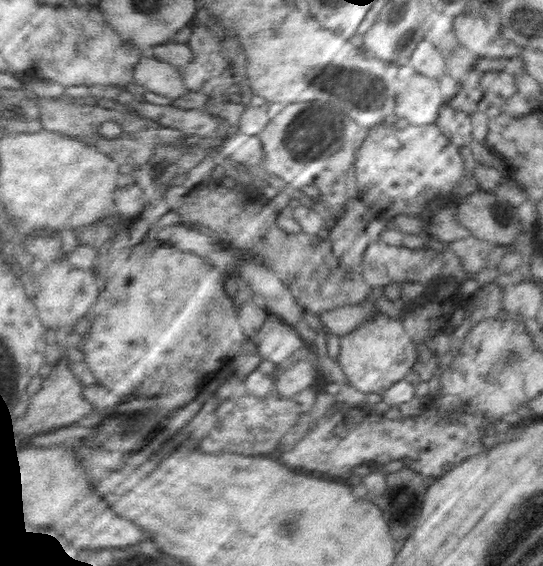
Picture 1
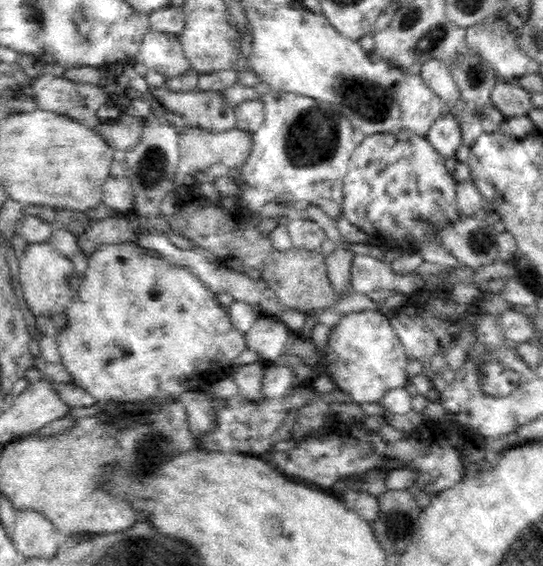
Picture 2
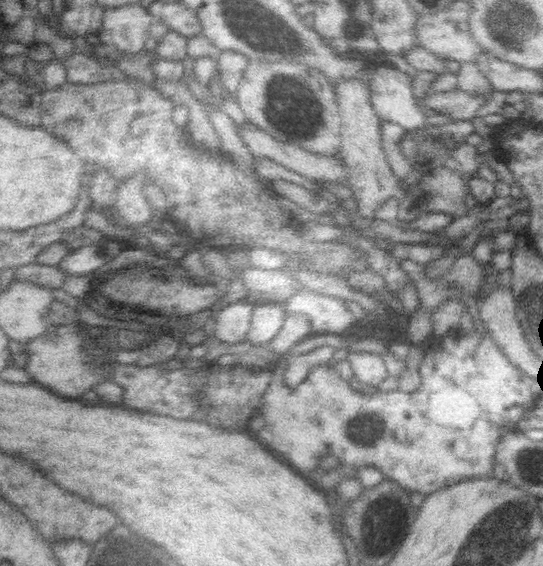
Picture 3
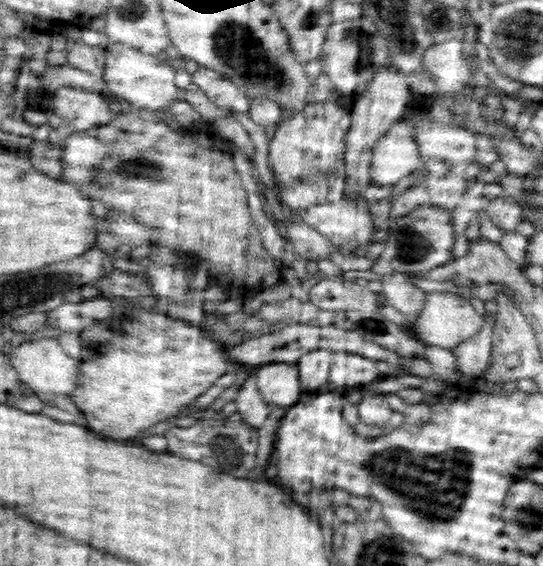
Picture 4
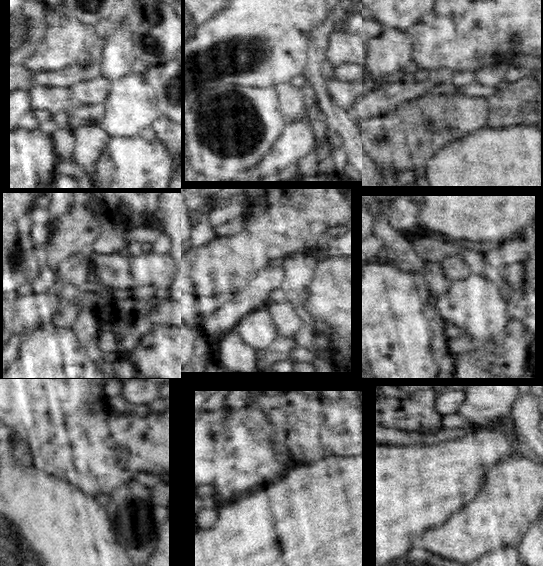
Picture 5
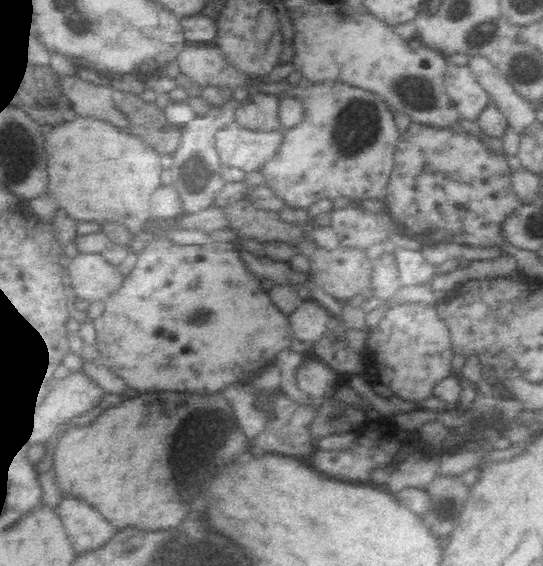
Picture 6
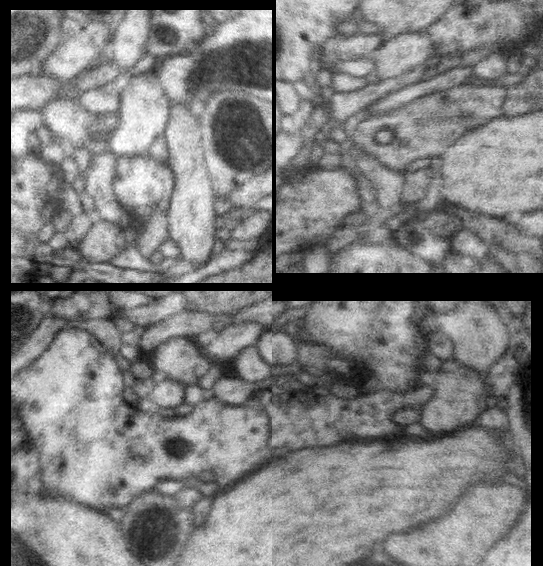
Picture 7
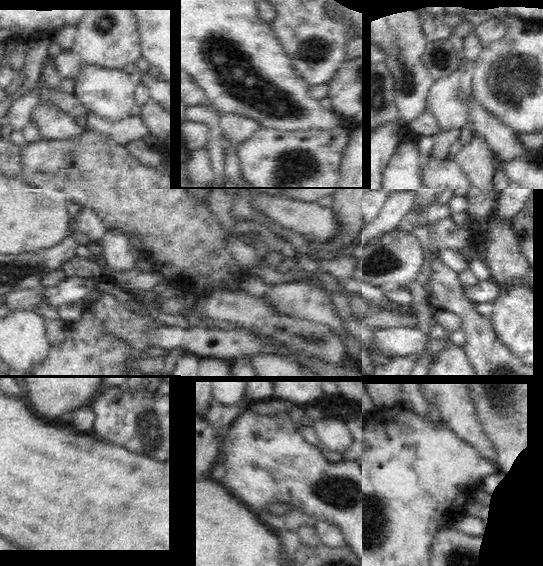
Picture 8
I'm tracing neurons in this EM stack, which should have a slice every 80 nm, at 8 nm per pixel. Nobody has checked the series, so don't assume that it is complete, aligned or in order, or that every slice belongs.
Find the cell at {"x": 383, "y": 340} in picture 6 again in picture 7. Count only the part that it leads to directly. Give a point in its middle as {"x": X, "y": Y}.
{"x": 179, "y": 358}

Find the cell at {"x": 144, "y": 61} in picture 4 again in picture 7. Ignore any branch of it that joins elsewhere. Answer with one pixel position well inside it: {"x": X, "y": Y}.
{"x": 401, "y": 54}

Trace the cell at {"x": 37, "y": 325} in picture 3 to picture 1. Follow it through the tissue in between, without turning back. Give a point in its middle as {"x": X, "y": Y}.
{"x": 62, "y": 295}

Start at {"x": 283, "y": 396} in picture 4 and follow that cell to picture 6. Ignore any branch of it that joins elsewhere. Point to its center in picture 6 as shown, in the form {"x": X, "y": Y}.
{"x": 309, "y": 323}

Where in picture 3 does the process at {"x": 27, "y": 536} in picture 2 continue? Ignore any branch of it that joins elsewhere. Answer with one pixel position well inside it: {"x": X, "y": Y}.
{"x": 75, "y": 557}

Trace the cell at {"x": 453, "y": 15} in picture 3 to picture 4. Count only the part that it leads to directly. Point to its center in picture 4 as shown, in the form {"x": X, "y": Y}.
{"x": 443, "y": 59}

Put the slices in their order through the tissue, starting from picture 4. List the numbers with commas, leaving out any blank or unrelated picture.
4, 8, 3, 7, 5, 1, 2, 6

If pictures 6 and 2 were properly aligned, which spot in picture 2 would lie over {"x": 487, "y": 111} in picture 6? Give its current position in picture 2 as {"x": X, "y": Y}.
{"x": 437, "y": 119}

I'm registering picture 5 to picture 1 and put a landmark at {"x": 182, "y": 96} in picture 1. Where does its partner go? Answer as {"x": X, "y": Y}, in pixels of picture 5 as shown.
{"x": 363, "y": 78}

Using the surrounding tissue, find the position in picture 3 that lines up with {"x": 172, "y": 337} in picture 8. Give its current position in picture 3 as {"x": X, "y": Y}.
{"x": 212, "y": 295}

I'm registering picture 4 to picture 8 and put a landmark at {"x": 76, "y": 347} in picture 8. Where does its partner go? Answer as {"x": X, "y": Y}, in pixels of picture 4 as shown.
{"x": 109, "y": 371}

